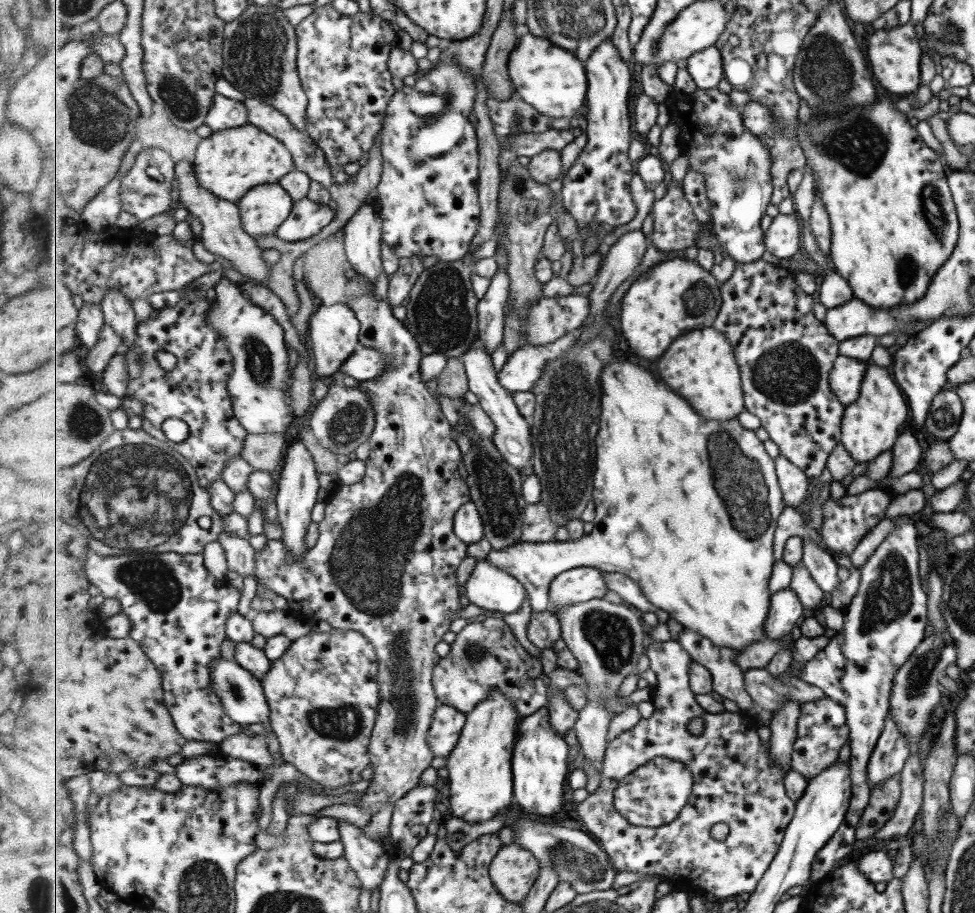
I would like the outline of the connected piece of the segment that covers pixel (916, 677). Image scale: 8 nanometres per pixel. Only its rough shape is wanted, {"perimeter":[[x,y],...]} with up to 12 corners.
{"perimeter":[[945,626],[925,637],[893,676],[888,714],[909,755],[955,662]]}

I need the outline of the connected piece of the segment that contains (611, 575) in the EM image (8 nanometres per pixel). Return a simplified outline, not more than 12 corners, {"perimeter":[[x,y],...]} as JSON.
{"perimeter":[[604,571],[608,590],[641,611],[657,623],[669,614],[650,601],[630,576]]}

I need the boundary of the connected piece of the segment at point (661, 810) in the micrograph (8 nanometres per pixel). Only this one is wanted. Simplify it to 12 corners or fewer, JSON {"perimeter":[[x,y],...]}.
{"perimeter":[[657,757],[620,780],[637,826],[673,822],[693,792],[684,762]]}

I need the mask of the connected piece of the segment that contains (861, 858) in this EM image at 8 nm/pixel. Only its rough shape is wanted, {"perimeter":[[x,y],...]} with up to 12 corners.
{"perimeter":[[891,853],[856,855],[856,868],[873,885],[893,880]]}

